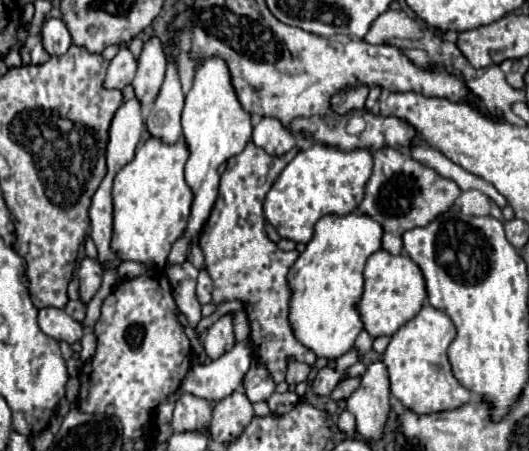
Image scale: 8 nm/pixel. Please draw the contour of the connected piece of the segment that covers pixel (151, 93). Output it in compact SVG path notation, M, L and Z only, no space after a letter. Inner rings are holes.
M150 36L150 40L144 42L142 54L138 58L138 72L132 82L136 98L142 104L148 104L158 96L158 90L164 80L164 70L166 70L166 56L162 50L162 42L158 36Z

